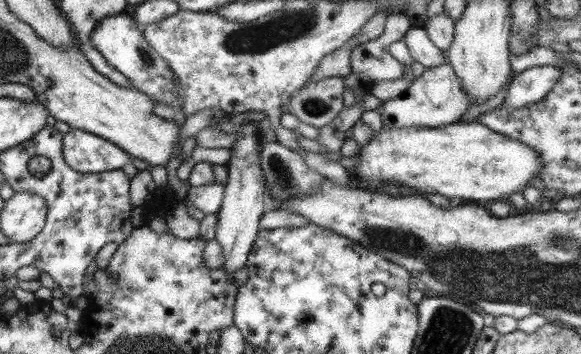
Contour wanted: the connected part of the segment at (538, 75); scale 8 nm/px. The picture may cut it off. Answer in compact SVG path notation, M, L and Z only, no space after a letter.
M533 66L521 74L515 74L501 108L515 110L541 102L553 90L553 86L557 86L561 76L563 72L555 66Z

